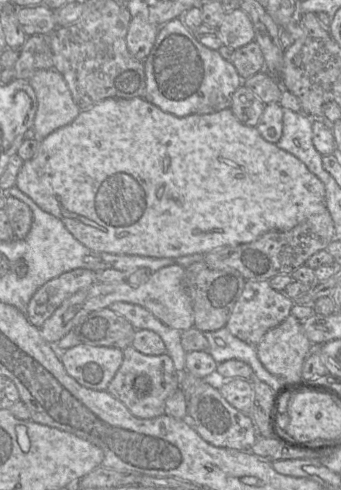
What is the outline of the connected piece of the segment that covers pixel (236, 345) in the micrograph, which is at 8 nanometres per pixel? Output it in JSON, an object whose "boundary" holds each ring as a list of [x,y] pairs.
{"boundary":[[[227,327],[219,330],[203,332],[209,342],[208,353],[220,364],[230,359],[241,360],[249,364],[253,370],[253,379],[265,382],[276,390],[284,380],[271,374],[257,356],[256,347],[234,336]]]}

